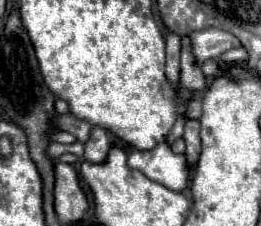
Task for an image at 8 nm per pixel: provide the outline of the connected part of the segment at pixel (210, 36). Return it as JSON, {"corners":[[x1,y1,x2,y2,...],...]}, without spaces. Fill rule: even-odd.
{"corners":[[206,28,206,30,192,32,190,40,192,40,194,56,200,64,210,58,218,58,220,54,224,54,230,48,240,46,240,40,232,32,226,32,220,28]]}

